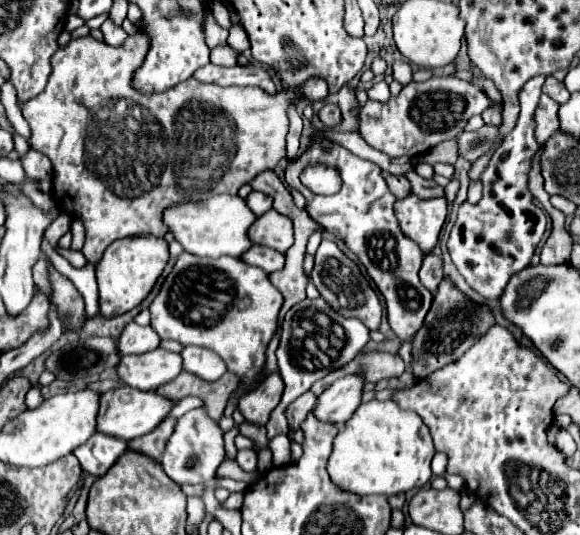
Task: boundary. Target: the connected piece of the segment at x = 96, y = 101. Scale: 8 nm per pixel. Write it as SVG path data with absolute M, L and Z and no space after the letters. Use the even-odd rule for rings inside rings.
M140 32L136 36L128 36L128 40L124 42L124 46L120 48L112 48L112 46L100 46L98 40L94 40L92 36L86 38L76 38L70 40L66 46L58 48L56 54L52 56L52 74L48 78L48 84L44 88L44 92L40 92L36 98L32 98L30 102L26 102L26 106L22 106L22 114L26 118L26 122L30 124L32 130L32 138L30 138L30 146L42 154L46 154L52 162L54 168L54 202L58 206L58 210L84 220L86 226L86 244L84 244L84 256L90 262L98 262L102 258L102 252L118 238L128 238L128 236L144 236L144 234L152 234L156 238L162 238L168 230L162 224L162 210L166 206L172 206L174 202L196 202L198 198L208 198L210 194L236 194L240 186L248 184L256 174L264 172L264 170L274 170L274 166L286 156L286 136L288 136L288 102L292 102L294 94L304 94L304 98L308 100L324 100L328 96L328 86L324 80L320 78L312 78L310 82L306 82L306 86L302 88L292 88L290 92L282 90L276 96L268 96L264 90L260 88L240 88L240 86L216 86L216 84L202 84L194 78L188 78L186 82L180 82L178 86L174 86L172 90L160 92L160 94L152 94L152 96L144 96L140 94L132 80L134 80L134 72L136 68L142 66L144 58L148 52L148 40L146 36ZM112 104L112 110L106 110L106 106Z

